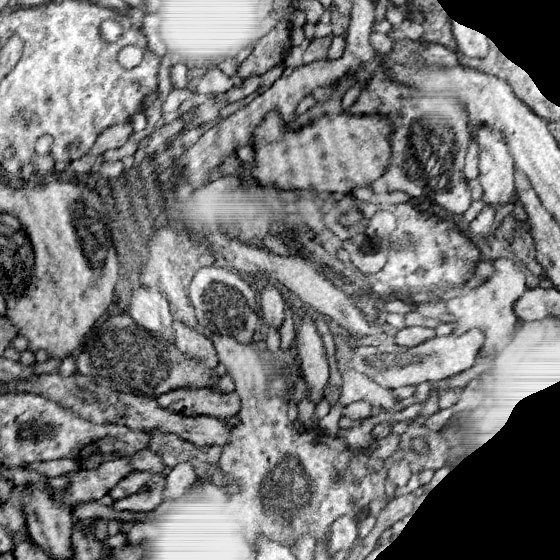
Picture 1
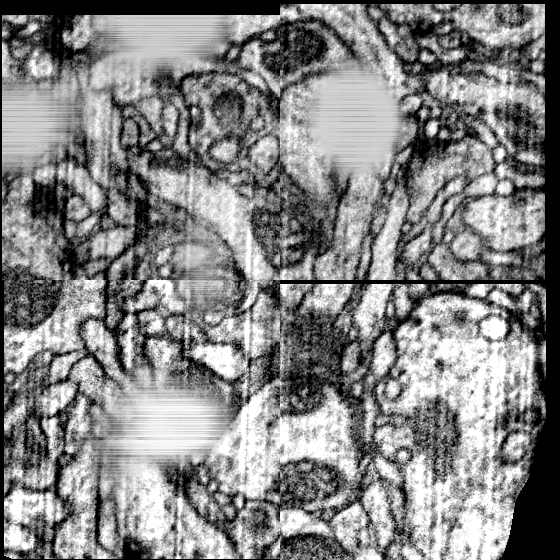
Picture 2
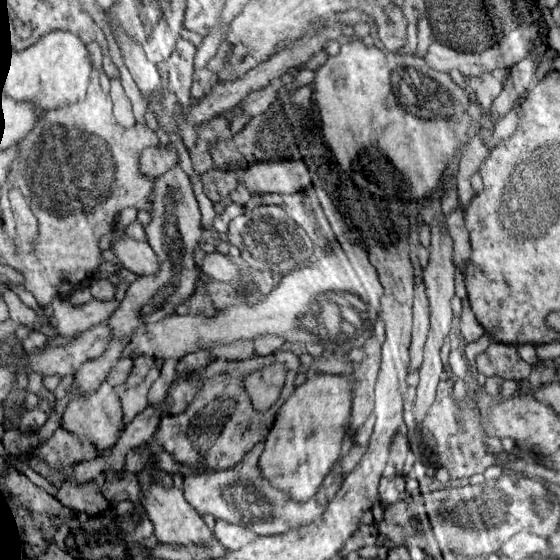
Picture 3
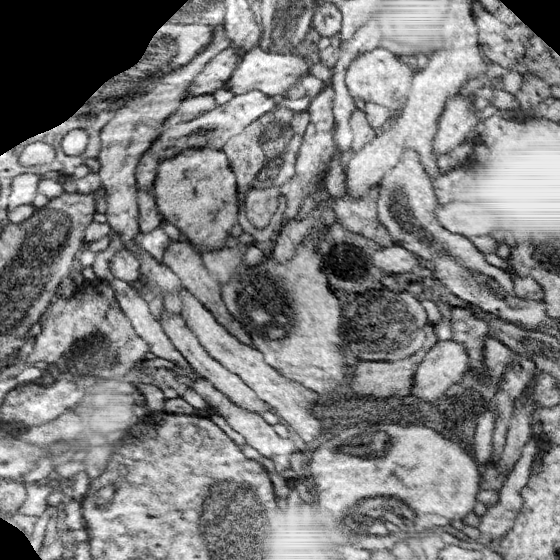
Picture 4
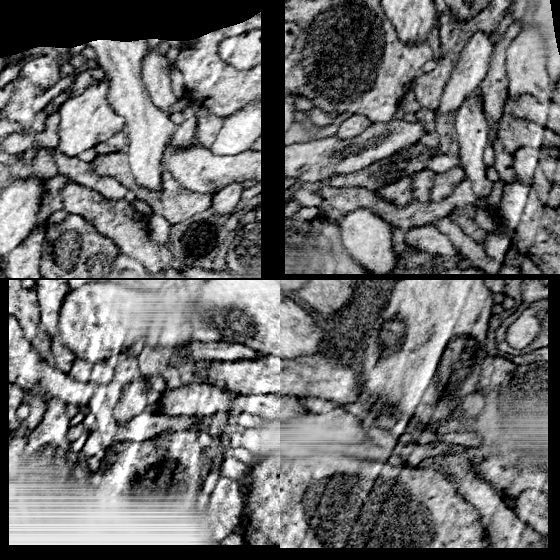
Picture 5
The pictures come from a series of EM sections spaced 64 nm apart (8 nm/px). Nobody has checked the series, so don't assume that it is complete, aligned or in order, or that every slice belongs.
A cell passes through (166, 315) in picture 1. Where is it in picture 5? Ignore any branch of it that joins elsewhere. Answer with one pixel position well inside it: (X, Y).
(365, 236)

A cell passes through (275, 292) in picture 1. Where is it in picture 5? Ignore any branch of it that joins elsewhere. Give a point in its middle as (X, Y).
(224, 199)

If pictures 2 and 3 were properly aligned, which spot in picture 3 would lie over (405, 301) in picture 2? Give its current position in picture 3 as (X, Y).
(466, 311)

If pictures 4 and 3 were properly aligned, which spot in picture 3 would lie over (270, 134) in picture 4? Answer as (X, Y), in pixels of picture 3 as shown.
(205, 442)

